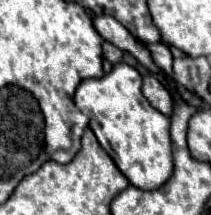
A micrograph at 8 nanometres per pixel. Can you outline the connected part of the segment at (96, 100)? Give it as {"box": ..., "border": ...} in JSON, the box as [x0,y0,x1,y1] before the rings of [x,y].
{"box":[74,63,172,189],"border":[[[116,63],[112,73],[100,79],[86,79],[78,85],[74,105],[90,117],[90,129],[98,137],[104,151],[112,157],[122,175],[138,189],[160,189],[172,175],[172,149],[170,149],[170,117],[156,111],[140,91],[140,73],[126,65]]]}

